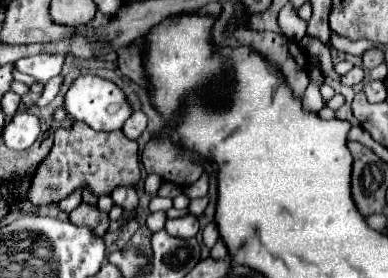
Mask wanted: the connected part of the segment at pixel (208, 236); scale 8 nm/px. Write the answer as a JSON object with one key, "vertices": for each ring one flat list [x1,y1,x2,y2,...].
{"vertices":[[209,222,205,226,205,230,203,230,203,242,205,242,205,246,211,248,217,242,217,238,219,238,219,228,217,228,215,222]]}

